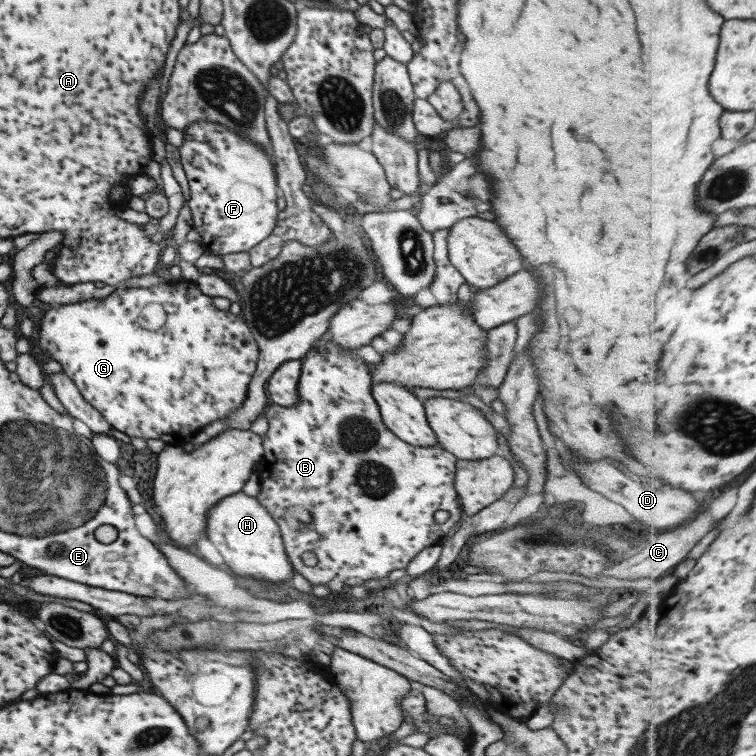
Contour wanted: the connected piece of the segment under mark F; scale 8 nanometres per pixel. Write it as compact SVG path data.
M198 121L184 132L184 142L180 145L180 162L185 170L192 213L193 229L201 236L201 244L208 251L222 256L228 253L246 252L261 244L274 230L277 223L276 203L277 172L274 159L254 141L228 132L228 127L212 121Z

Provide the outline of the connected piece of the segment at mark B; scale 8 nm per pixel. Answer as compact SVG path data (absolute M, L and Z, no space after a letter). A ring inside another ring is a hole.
M328 336L322 338L320 348L324 348L326 352L318 352L318 346L313 347L301 362L301 376L297 384L298 395L300 395L300 404L284 408L282 406L272 404L266 410L266 418L269 422L269 429L262 437L264 454L262 463L264 470L258 473L260 479L260 493L256 498L258 502L268 510L272 518L278 523L281 530L282 538L285 544L285 551L293 568L302 574L310 584L327 584L331 592L336 594L349 593L346 586L356 586L362 584L365 580L371 578L384 578L399 568L406 568L408 563L414 559L419 552L422 552L429 546L440 544L440 540L454 527L458 527L461 522L463 508L461 507L459 494L456 492L454 485L454 470L456 470L456 456L451 452L446 452L444 448L438 446L417 447L400 440L388 427L383 423L380 415L378 404L372 397L372 374L370 374L370 365L366 364L360 356L356 354L348 354L344 352L347 349L332 344L332 340L328 340ZM436 510L447 510L450 518L444 523L438 523L434 519ZM312 550L316 554L318 562L315 566L306 566L302 561L302 554Z

